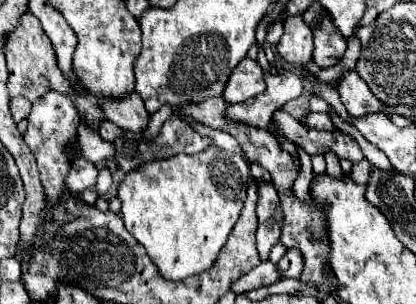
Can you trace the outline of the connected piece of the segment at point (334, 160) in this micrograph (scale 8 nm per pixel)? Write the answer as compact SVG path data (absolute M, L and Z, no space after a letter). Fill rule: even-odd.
M325 154L325 160L327 160L327 174L329 174L329 176L335 176L335 178L343 176L337 154Z

